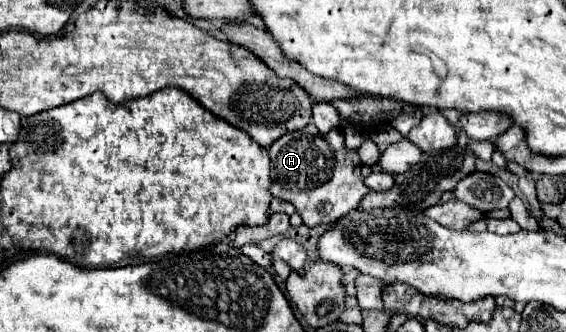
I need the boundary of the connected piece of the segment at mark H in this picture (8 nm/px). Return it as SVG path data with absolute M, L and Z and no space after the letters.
M309 123L299 131L285 133L269 147L271 195L295 205L307 227L329 225L347 215L371 191L361 177L361 159L343 145L343 133L331 129L327 135Z

